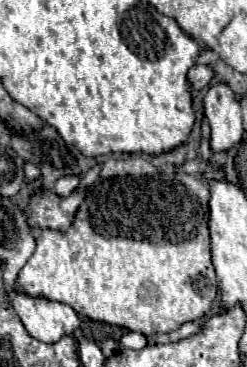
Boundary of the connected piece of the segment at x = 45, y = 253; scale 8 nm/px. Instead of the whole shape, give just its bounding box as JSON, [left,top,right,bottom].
[18,172,218,338]

